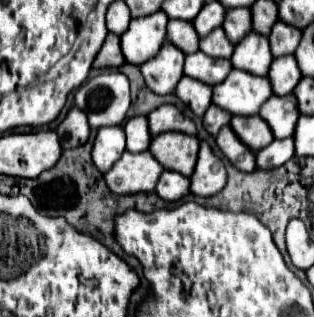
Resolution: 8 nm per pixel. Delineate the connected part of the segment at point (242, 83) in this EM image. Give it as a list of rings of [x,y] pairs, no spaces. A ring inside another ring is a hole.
[[[234,68],[222,84],[214,86],[212,92],[212,102],[230,114],[254,116],[272,96],[272,84],[268,76],[254,76]]]

